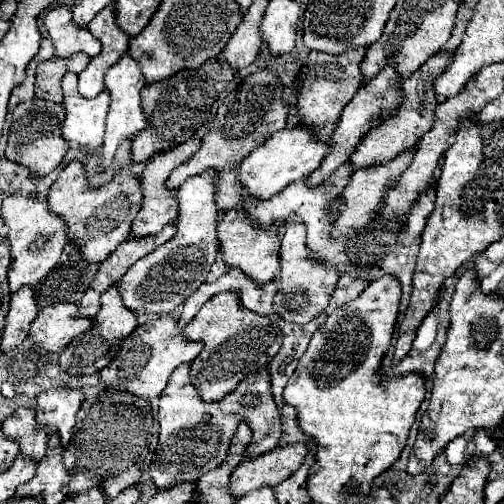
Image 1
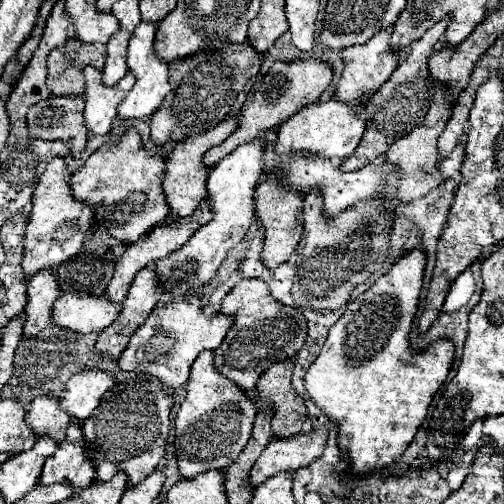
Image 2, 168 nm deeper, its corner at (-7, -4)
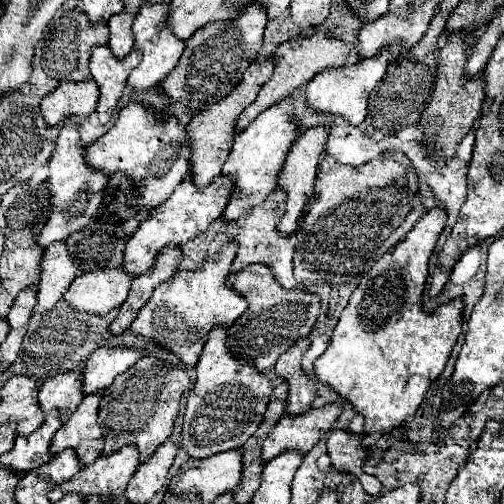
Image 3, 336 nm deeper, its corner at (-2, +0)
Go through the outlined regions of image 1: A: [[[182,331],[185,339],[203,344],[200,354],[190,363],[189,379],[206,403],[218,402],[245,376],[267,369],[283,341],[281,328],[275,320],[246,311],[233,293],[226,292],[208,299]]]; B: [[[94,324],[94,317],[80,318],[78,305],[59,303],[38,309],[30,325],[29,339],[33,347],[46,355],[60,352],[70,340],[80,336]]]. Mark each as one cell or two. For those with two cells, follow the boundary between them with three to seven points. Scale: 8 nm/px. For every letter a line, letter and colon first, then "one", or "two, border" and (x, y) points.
A: one
B: one

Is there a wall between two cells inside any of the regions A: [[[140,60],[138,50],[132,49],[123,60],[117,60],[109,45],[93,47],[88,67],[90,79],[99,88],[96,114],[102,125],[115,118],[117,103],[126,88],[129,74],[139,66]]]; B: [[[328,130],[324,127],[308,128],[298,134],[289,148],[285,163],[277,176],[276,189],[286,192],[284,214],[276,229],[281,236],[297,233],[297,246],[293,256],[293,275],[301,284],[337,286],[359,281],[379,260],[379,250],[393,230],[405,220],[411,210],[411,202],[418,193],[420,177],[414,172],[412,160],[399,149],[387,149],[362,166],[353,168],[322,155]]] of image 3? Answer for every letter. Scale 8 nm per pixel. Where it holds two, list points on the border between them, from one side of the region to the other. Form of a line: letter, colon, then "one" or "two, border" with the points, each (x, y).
A: one
B: two, border (323, 156), (319, 160), (312, 193), (299, 219), (296, 231)

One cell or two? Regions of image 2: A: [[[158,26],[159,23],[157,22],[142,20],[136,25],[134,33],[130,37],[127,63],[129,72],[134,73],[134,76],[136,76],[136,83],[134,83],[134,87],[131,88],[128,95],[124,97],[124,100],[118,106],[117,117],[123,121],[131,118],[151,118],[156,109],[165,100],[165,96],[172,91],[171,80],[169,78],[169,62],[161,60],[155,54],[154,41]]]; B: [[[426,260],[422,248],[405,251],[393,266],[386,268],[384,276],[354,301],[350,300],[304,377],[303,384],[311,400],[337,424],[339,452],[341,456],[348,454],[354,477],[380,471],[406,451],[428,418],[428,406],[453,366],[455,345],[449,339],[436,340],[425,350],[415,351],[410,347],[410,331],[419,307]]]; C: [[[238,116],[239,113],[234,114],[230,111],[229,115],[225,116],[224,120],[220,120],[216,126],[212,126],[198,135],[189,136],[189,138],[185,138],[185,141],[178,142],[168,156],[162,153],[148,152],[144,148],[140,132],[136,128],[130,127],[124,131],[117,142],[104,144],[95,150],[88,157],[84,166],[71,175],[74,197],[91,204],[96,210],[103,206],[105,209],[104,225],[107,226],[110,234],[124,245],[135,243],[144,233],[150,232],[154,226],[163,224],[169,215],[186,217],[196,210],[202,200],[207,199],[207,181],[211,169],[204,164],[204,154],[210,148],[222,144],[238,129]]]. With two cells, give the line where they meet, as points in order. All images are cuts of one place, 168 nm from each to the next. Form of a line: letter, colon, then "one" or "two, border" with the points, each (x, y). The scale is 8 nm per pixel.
A: one
B: one
C: two, border (167, 156), (165, 174), (161, 185), (165, 201), (169, 207), (169, 214)

